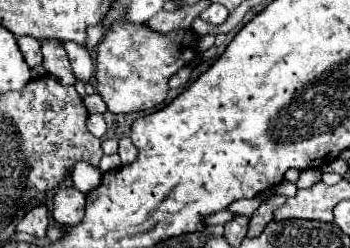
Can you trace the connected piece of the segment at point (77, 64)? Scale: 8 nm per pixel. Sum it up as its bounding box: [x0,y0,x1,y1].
[65,41,95,85]

